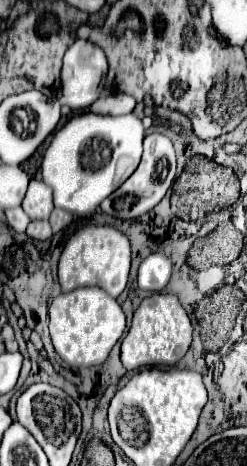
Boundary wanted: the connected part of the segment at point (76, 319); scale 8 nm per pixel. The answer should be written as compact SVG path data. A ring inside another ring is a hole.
M76 288L68 294L60 294L52 300L48 314L54 350L66 364L78 368L102 364L126 328L120 304L100 288Z

